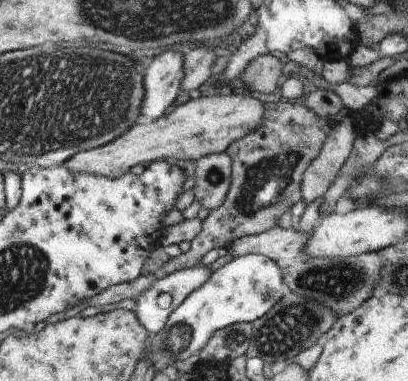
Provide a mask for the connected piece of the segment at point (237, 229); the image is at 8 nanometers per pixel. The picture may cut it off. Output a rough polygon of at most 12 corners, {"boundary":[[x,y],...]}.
{"boundary":[[303,102],[266,104],[235,141],[227,200],[187,252],[155,276],[213,248],[277,226],[301,198],[331,122]]}

